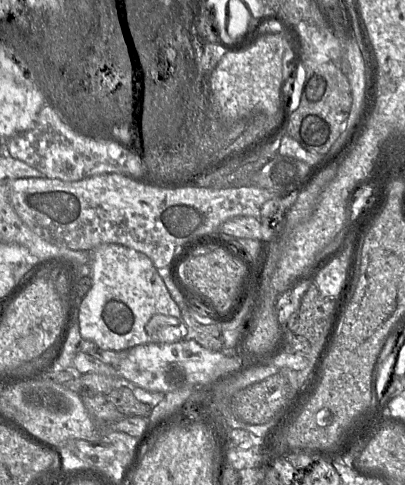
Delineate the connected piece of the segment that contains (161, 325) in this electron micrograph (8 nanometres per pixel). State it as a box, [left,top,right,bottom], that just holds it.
[77,244,187,351]

